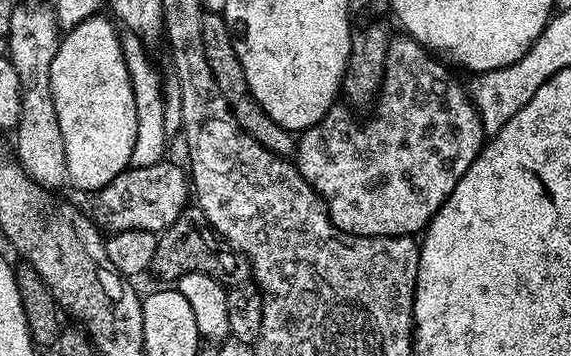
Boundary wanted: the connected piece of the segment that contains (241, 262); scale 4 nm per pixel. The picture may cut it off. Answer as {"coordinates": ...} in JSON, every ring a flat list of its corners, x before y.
{"coordinates":[[187,206,179,214,179,218,175,218,171,227,158,235,151,272,152,275,155,274,159,279,165,280,161,282,175,282,183,278,183,274,202,272,214,276,226,286,243,284,251,276,249,257,244,251,233,247,232,243,223,243,222,237,209,227,209,220,201,208]]}

